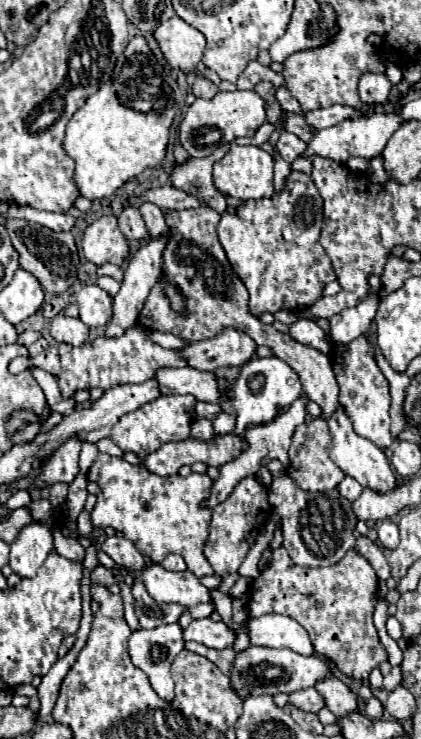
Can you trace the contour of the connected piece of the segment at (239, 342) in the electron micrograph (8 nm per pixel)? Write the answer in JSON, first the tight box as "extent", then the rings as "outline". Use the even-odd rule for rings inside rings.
{"extent":[182,327,256,371],"outline":[[[232,327],[220,331],[206,341],[190,343],[182,349],[190,367],[200,371],[216,371],[220,367],[240,367],[256,353],[256,341]]]}

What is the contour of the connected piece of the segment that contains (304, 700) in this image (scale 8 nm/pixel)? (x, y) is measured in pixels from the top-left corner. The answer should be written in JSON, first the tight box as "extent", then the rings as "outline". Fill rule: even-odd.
{"extent":[290,687,324,713],"outline":[[[310,687],[308,691],[296,691],[296,693],[292,693],[290,695],[290,703],[300,707],[302,711],[318,713],[324,707],[324,697],[314,687]]]}

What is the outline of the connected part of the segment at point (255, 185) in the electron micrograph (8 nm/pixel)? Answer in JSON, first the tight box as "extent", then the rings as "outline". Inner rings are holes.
{"extent":[214,143,274,199],"outline":[[[232,143],[230,151],[218,161],[214,163],[214,185],[218,191],[222,191],[224,195],[230,197],[238,197],[238,199],[264,199],[264,197],[272,197],[274,195],[274,185],[272,185],[272,167],[274,167],[274,159],[268,151],[256,147],[256,145],[236,145]]]}

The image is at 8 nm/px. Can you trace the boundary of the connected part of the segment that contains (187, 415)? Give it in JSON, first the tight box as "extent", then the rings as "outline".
{"extent":[110,395,196,457],"outline":[[[162,395],[152,403],[146,403],[140,409],[124,415],[112,427],[110,437],[122,451],[134,451],[140,457],[146,457],[168,441],[184,441],[190,437],[194,405],[196,405],[196,399],[192,395]]]}

